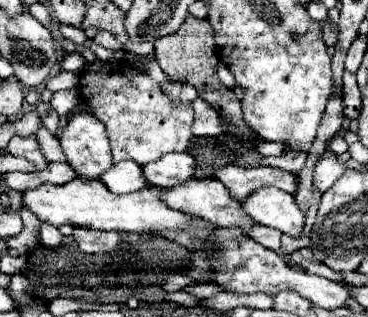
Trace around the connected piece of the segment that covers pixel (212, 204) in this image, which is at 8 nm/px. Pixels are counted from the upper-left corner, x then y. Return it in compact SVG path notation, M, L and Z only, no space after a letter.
M212 178L188 180L186 184L178 184L172 190L168 190L166 196L162 196L162 200L166 200L166 204L170 204L170 208L178 208L180 212L190 212L192 216L214 222L216 226L240 228L244 234L250 234L250 230L256 226L256 222L244 212L242 202L236 200L220 180L212 180Z

